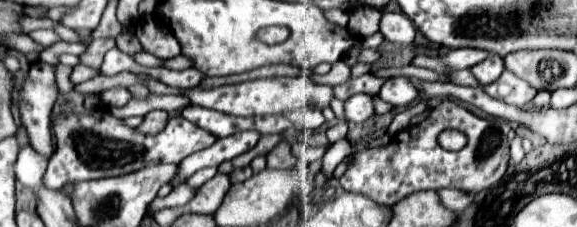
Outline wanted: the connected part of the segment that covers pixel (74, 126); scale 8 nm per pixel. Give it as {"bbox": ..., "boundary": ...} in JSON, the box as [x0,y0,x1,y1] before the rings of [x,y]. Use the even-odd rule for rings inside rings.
{"bbox":[43,107,217,189],"boundary":[[[109,107],[95,109],[89,115],[81,113],[59,113],[53,121],[53,133],[57,137],[55,157],[49,159],[47,173],[43,181],[51,189],[61,189],[67,183],[103,179],[103,177],[119,177],[127,173],[135,173],[143,167],[161,165],[161,163],[181,163],[187,155],[211,147],[217,139],[207,131],[195,127],[181,115],[171,117],[163,131],[157,135],[145,135],[129,125],[123,119],[115,117]]]}

